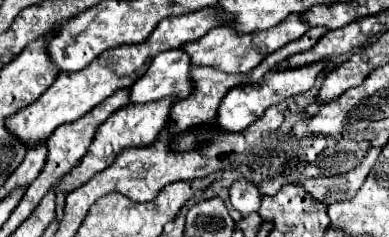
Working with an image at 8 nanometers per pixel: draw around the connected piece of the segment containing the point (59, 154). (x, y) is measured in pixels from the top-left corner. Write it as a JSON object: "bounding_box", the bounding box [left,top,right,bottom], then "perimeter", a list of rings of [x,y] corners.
{"bounding_box":[46,89,128,169],"perimeter":[[[120,89],[114,95],[110,95],[108,99],[104,99],[100,105],[96,105],[96,109],[92,109],[92,113],[86,113],[82,119],[68,123],[68,125],[60,125],[60,129],[56,129],[56,133],[52,133],[52,137],[48,137],[46,147],[48,147],[48,155],[54,155],[56,159],[68,159],[70,161],[70,169],[84,157],[86,149],[90,147],[96,129],[120,107],[128,105],[128,89]]]}

